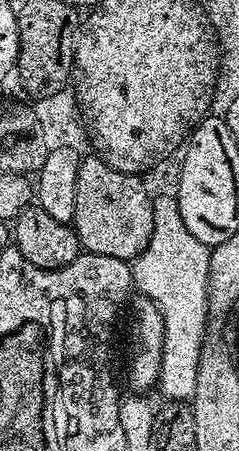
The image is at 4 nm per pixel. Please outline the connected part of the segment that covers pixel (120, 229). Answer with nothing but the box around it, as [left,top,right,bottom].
[72,157,154,261]

